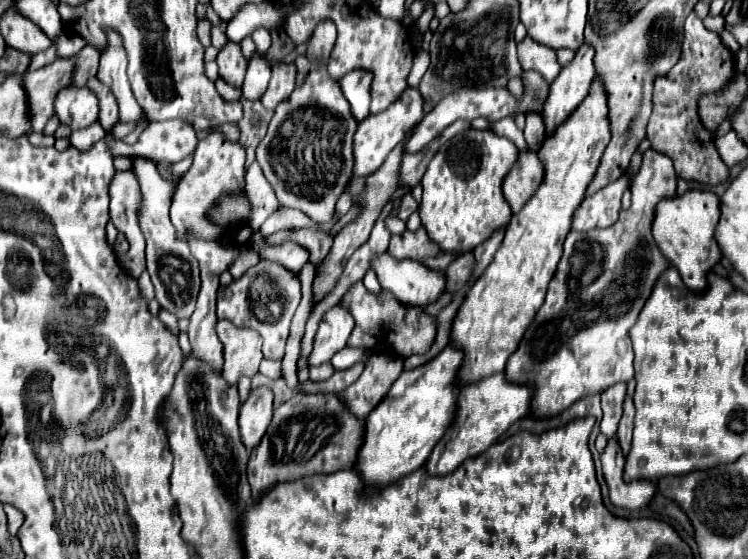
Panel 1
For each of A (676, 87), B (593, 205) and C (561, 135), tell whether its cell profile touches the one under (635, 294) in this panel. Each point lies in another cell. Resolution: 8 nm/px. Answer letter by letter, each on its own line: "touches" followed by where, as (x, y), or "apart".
A: touches (667, 156)
B: touches (597, 227)
C: touches (541, 305)

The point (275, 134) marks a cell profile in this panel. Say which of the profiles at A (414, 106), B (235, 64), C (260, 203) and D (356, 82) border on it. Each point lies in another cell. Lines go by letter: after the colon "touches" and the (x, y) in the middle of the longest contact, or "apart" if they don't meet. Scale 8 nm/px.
A: touches (352, 148)
B: apart
C: touches (268, 182)
D: touches (347, 102)

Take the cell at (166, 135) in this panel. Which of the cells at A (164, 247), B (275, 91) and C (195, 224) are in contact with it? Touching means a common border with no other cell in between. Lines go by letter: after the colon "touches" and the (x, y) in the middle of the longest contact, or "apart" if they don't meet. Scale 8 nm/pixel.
A: touches (143, 156)
B: apart
C: touches (196, 146)

